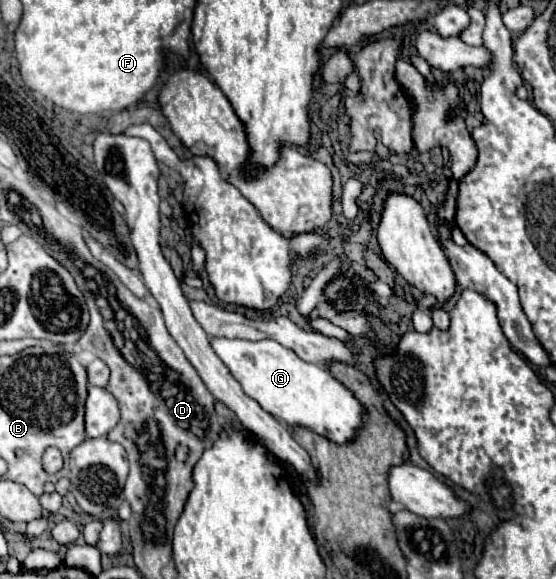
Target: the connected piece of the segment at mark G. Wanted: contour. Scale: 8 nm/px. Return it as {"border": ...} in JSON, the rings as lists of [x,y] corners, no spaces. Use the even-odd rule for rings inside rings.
{"border":[[[212,340],[218,358],[228,366],[242,390],[266,412],[284,420],[288,426],[304,426],[338,444],[354,438],[362,424],[362,404],[326,368],[300,360],[292,350],[270,340]]]}

